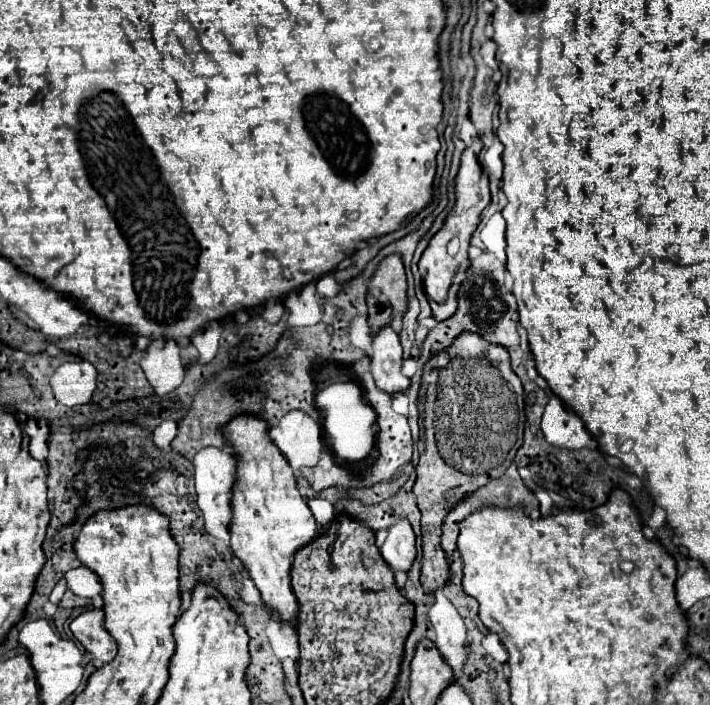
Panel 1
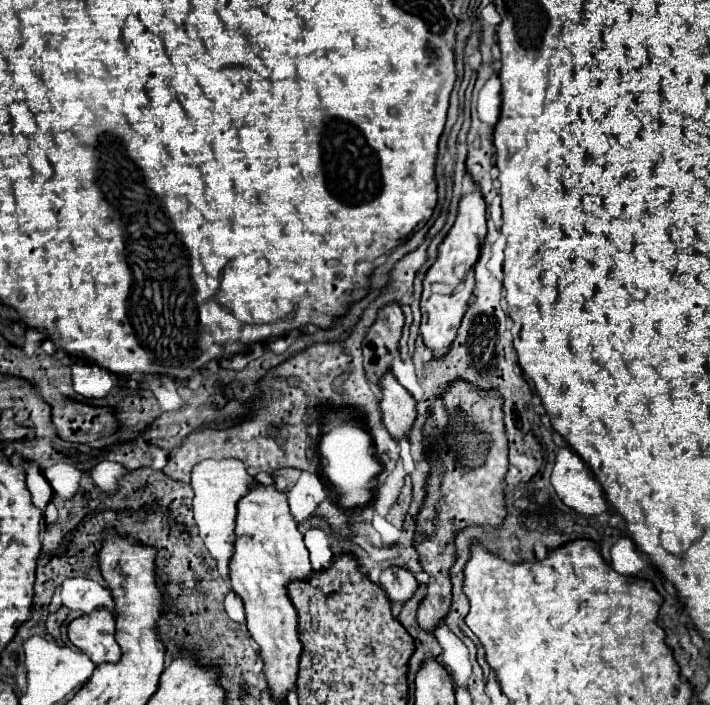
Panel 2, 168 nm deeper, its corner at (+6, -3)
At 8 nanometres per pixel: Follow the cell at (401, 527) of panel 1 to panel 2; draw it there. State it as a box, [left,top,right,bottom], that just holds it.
[380,567,418,605]

